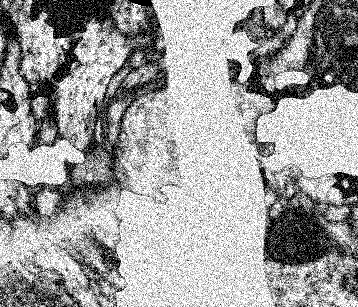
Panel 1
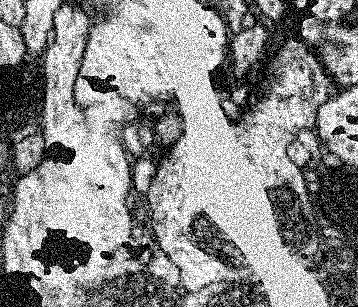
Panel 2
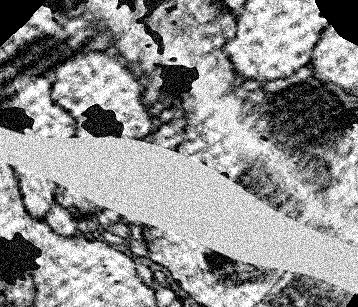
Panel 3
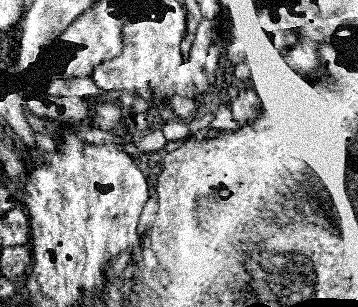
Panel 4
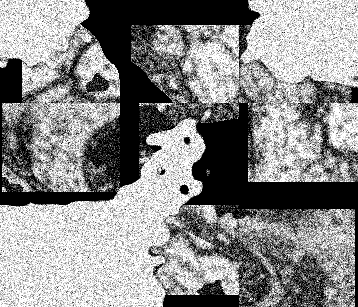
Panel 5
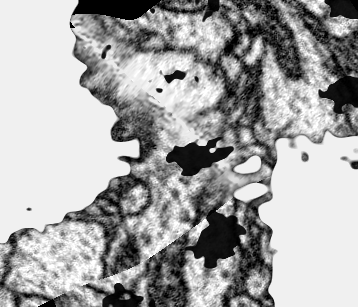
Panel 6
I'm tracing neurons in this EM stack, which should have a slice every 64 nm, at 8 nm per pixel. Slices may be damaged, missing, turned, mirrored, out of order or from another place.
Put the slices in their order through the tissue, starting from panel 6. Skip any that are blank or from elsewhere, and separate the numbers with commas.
6, 1, 5, 3, 2, 4

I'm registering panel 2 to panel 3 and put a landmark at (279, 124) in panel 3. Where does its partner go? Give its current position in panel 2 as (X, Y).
(328, 198)

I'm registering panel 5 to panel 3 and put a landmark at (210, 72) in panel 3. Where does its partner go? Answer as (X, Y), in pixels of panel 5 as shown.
(301, 142)

